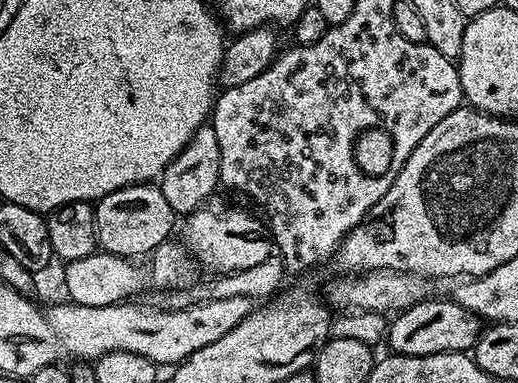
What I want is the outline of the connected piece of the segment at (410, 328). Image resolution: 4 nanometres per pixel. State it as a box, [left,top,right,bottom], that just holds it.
[385,298,481,356]

